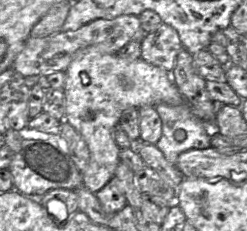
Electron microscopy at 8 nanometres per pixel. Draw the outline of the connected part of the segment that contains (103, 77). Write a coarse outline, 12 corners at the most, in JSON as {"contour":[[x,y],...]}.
{"contour":[[116,54],[65,71],[65,117],[101,190],[120,163],[122,113],[186,103],[168,71]]}

